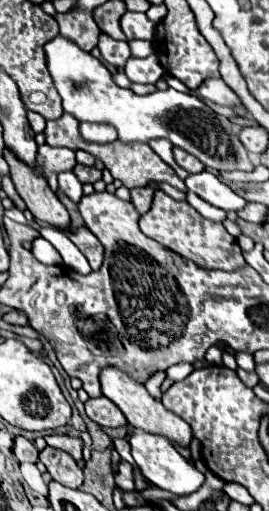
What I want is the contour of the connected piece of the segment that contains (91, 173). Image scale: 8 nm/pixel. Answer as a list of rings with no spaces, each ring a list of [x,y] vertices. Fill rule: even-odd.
[[[76,164],[74,174],[78,176],[80,182],[90,182],[90,184],[94,184],[96,180],[102,178],[102,172],[96,166],[84,166],[84,164]]]

